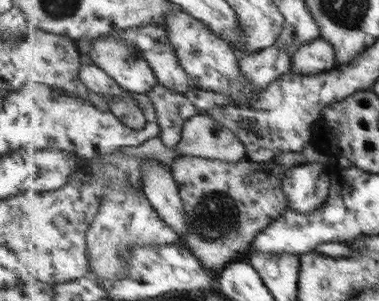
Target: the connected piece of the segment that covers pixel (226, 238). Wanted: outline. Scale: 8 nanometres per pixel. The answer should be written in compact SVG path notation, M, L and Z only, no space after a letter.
M283 152L268 162L225 162L179 155L171 169L180 188L189 226L181 237L181 244L199 258L207 271L219 276L234 259L244 258L250 252L251 244L264 228L283 216L289 208L283 188L287 172L305 162L302 152Z

